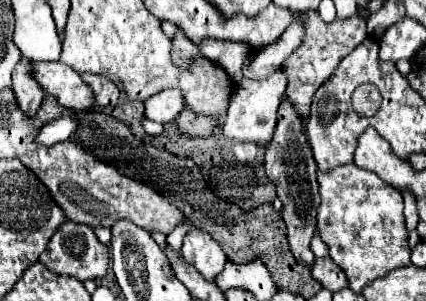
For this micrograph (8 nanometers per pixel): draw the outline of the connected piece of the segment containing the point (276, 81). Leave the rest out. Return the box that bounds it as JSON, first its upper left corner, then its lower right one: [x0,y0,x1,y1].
[223,69,287,145]

